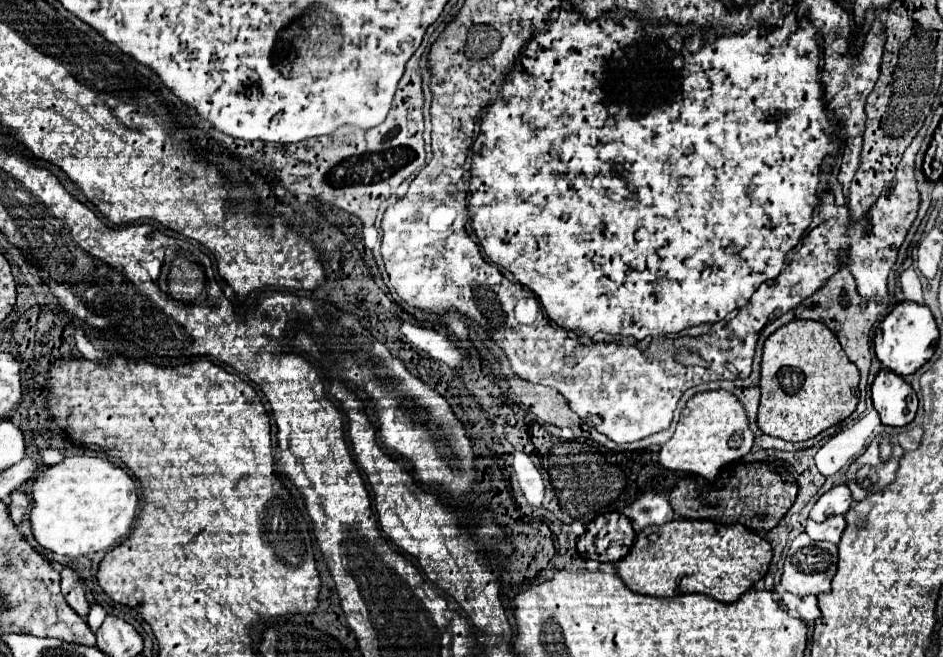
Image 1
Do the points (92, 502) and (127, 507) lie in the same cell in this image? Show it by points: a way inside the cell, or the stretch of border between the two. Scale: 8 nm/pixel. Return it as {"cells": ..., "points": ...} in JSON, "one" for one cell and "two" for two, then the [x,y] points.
{"cells":"one","points":[[110,503]]}

